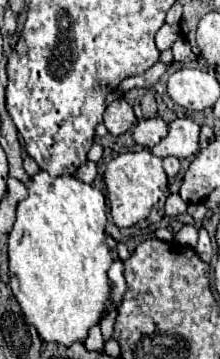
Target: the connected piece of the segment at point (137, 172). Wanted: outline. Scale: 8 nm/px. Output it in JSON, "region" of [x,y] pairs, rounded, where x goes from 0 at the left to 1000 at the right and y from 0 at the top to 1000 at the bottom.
{"region":[[[677,418],[541,429],[486,457],[486,474],[477,474],[486,557],[505,579],[505,607],[532,635],[577,635],[659,613],[695,568],[723,557],[723,546],[759,535],[759,490],[732,457],[741,457],[732,440],[686,435]]]}

